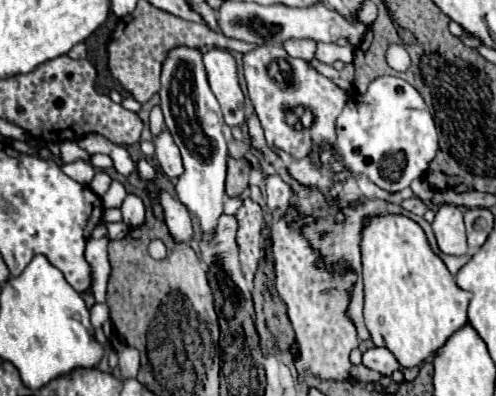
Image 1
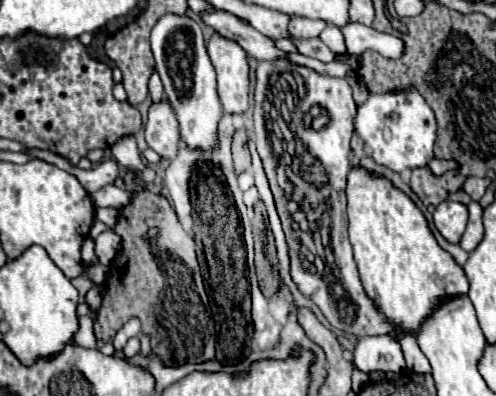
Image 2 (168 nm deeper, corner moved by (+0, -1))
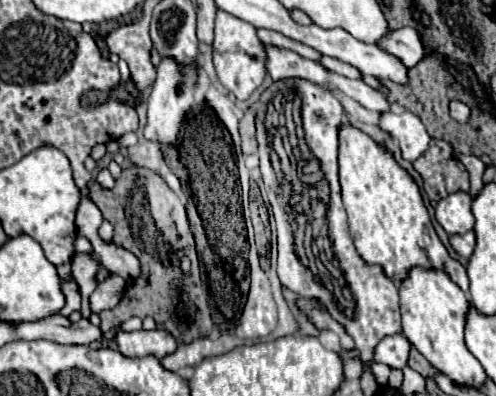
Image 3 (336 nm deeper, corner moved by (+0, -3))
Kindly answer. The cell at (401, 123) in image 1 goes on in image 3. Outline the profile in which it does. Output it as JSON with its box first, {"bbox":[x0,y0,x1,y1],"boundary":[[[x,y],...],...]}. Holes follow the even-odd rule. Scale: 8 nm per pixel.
{"bbox":[378,111,430,161],"boundary":[[[410,111],[382,113],[378,123],[384,131],[388,131],[398,141],[398,145],[402,149],[402,157],[408,161],[416,161],[430,143],[430,135],[428,135],[426,127]]]}

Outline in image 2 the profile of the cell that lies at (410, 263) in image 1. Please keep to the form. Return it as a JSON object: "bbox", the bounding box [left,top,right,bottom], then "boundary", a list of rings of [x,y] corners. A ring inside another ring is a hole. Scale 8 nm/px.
{"bbox":[346,167,468,337],"boundary":[[[360,167],[350,169],[346,197],[350,219],[350,243],[354,247],[354,259],[358,265],[364,291],[394,329],[416,337],[422,323],[436,311],[440,301],[468,295],[466,275],[462,273],[462,267],[456,265],[454,259],[436,243],[422,211],[402,191],[394,189],[390,181],[382,177],[372,177]]]}

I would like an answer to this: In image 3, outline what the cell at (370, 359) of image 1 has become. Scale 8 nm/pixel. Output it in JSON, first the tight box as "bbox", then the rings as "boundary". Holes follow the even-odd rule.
{"bbox":[374,333,410,369],"boundary":[[[402,333],[384,337],[374,351],[374,359],[378,363],[390,365],[392,369],[402,369],[408,361],[408,355],[410,355],[410,341]]]}

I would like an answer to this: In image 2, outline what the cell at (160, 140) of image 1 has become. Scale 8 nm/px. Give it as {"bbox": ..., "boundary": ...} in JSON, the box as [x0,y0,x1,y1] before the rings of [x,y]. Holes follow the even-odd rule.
{"bbox":[144,101,180,159],"boundary":[[[162,101],[150,107],[148,123],[144,131],[146,131],[148,147],[154,149],[162,159],[176,157],[180,133],[178,133],[178,121],[168,101]]]}

